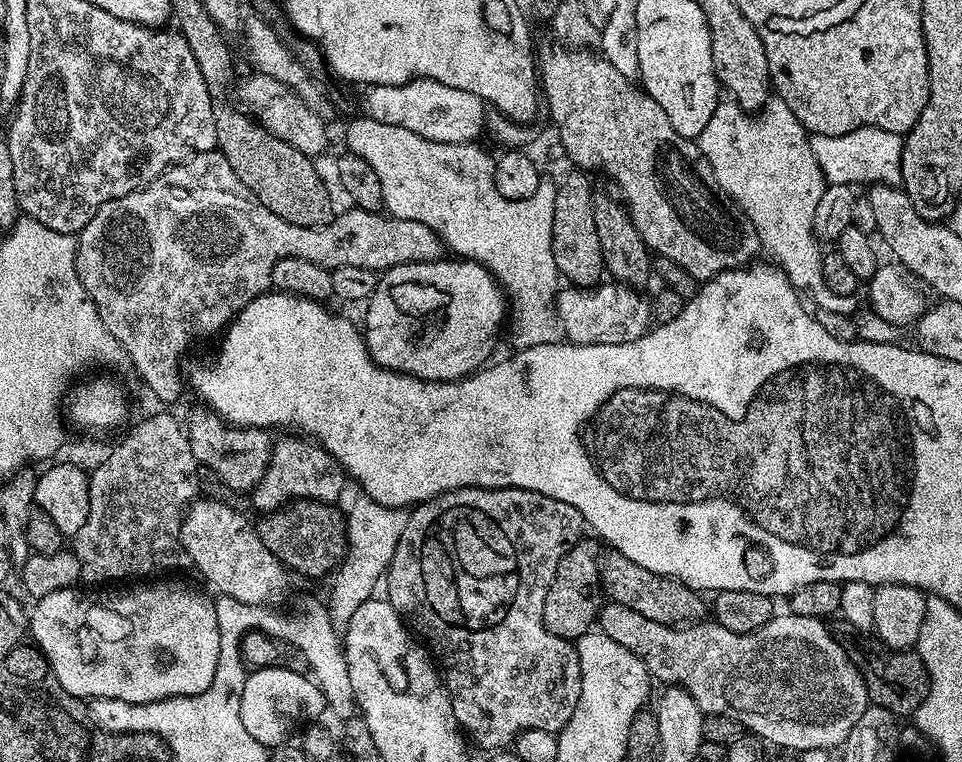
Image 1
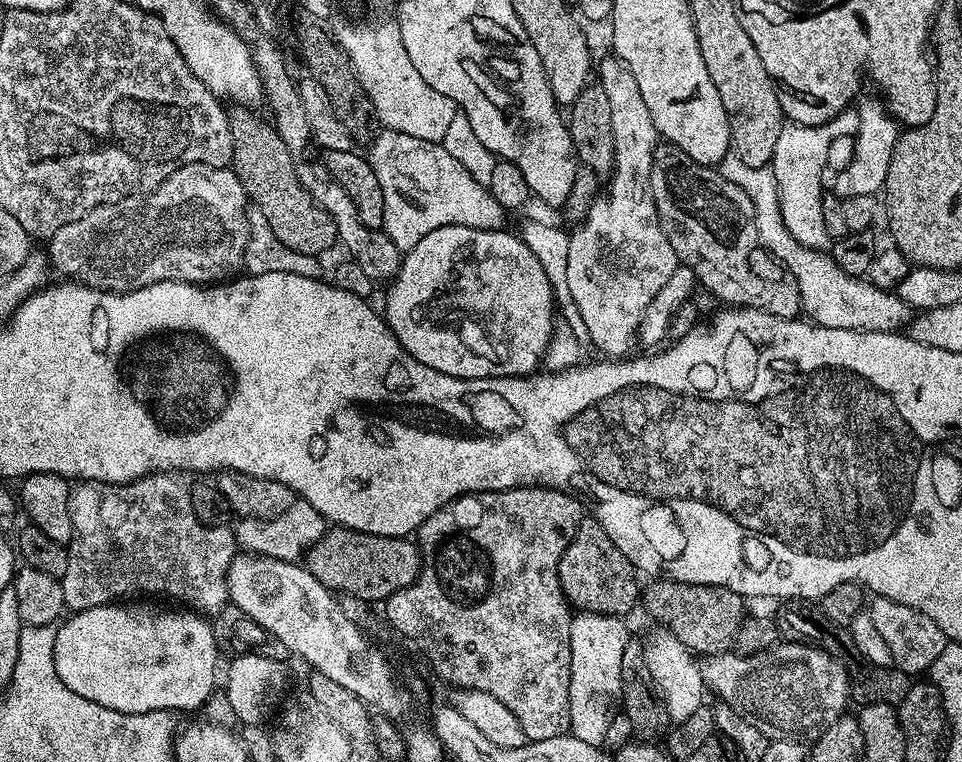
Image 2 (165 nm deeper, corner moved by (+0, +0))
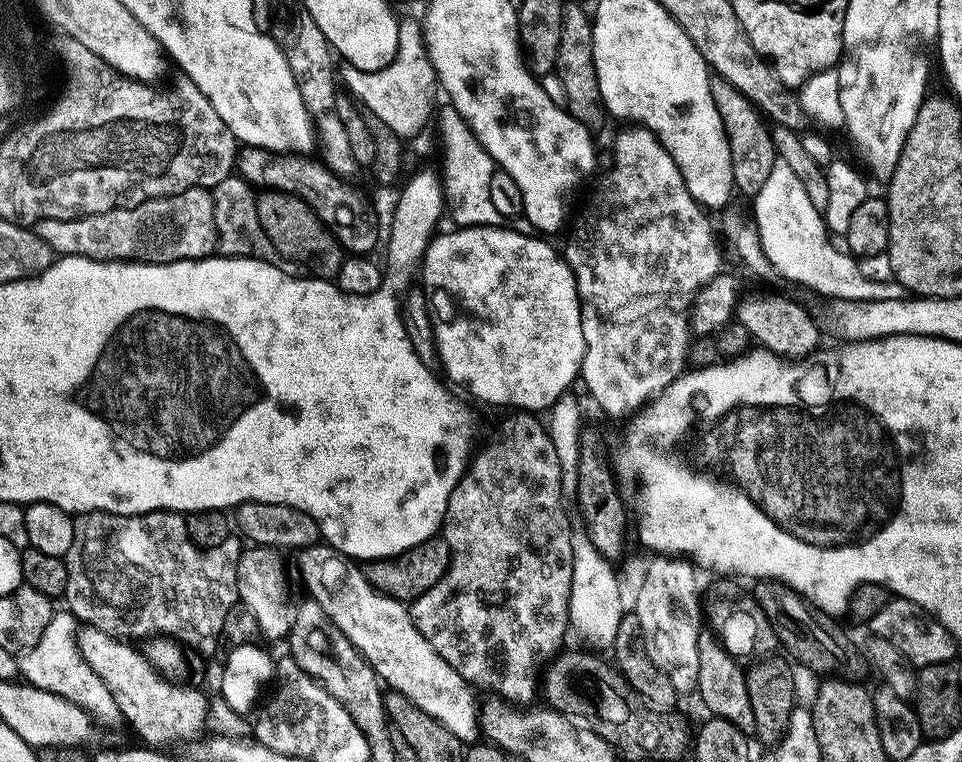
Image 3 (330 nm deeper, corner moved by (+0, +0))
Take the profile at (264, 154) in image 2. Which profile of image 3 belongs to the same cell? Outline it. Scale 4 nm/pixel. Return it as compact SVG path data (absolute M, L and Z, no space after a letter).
M264 190L256 197L256 209L258 222L262 222L262 230L274 246L277 257L285 256L286 259L309 268L304 270L322 280L332 280L338 275L346 253L332 231L316 217L306 201L298 196L291 196L288 192Z

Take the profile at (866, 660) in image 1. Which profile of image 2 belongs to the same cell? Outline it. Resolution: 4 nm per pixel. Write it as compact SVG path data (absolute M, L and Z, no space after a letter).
M788 598L783 601L778 615L778 628L781 633L797 632L801 641L814 644L823 652L828 652L848 672L848 694L853 705L890 704L898 706L902 698L912 689L913 681L909 673L898 670L895 666L874 666L862 658L858 646L854 646L847 628L839 628L826 614L822 614L819 603Z

